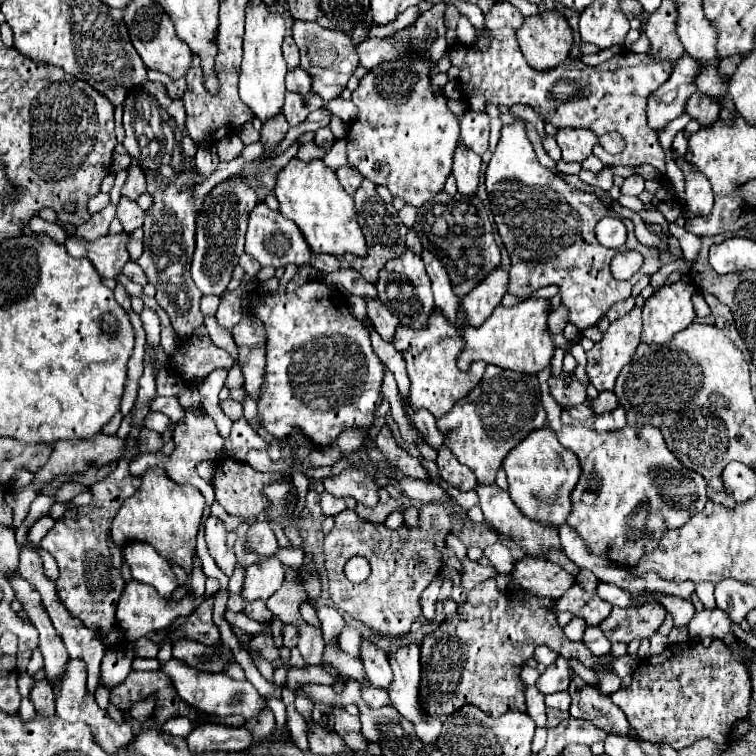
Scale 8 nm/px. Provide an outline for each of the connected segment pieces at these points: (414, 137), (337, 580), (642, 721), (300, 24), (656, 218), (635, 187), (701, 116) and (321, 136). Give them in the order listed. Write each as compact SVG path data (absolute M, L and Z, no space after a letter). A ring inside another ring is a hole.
M412 51L404 57L396 57L394 63L382 63L360 79L358 89L352 93L352 101L360 113L346 135L348 165L358 169L372 183L386 185L394 197L404 199L404 203L412 207L422 207L436 193L444 191L444 183L452 173L452 157L460 139L460 127L458 117L448 109L442 91L430 85L430 63L414 59Z
M432 503L432 505L424 505L420 511L420 527L410 529L410 527L400 527L398 531L390 531L384 525L374 525L370 521L360 519L354 511L342 511L334 517L336 525L334 529L326 535L324 539L324 555L326 555L326 573L328 573L328 591L332 601L336 603L336 607L344 609L346 613L350 613L356 621L362 621L366 625L370 625L370 629L380 631L386 637L396 637L404 631L410 631L410 625L422 615L420 609L420 593L430 585L430 581L434 577L438 577L440 573L440 549L444 547L444 539L450 533L450 525L452 525L452 517L448 513L448 509L444 509L440 503ZM350 557L366 557L370 563L370 577L364 583L352 583L346 579L344 575L344 565Z
M714 639L710 647L696 641L672 643L660 655L642 659L632 675L630 687L618 689L610 695L610 699L624 711L628 723L638 731L640 739L650 743L694 743L698 739L710 739L722 745L730 739L732 727L748 717L750 671L720 639Z
M294 21L292 33L300 49L300 59L302 59L300 67L312 77L312 91L318 93L324 101L340 97L340 93L346 89L348 79L354 75L358 67L358 53L352 39L344 33L322 29L316 23L304 23L304 21Z
M643 209L642 211L639 212L639 215L645 221L648 221L650 223L657 223L661 225L664 228L663 234L666 237L671 236L671 233L668 228L668 222L659 211L646 211L645 209Z
M630 175L620 187L622 195L640 195L644 191L644 179L640 175Z
M692 95L686 103L686 113L696 119L702 127L710 127L718 119L718 103L706 95Z
M328 127L318 129L316 135L314 135L314 143L316 143L318 147L324 147L324 149L328 151L328 149L332 147L332 143L334 143L334 135L332 135L332 131L330 131Z

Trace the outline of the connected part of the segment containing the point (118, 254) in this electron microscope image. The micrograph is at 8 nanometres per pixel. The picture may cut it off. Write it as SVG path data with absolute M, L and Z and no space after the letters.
M106 235L98 241L84 243L76 237L68 237L66 251L72 257L86 257L96 267L96 271L104 277L116 279L122 273L122 267L130 261L130 255L126 251L128 237L124 235Z

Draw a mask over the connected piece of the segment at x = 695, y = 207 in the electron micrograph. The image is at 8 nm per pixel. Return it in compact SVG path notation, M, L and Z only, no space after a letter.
M684 157L676 159L676 163L686 175L686 209L700 217L708 215L714 207L714 193L710 189L710 183Z

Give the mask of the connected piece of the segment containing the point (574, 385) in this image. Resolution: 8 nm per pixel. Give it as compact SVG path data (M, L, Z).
M560 373L558 377L550 377L548 385L550 385L550 395L562 409L580 405L586 399L586 387L578 383L572 373Z

